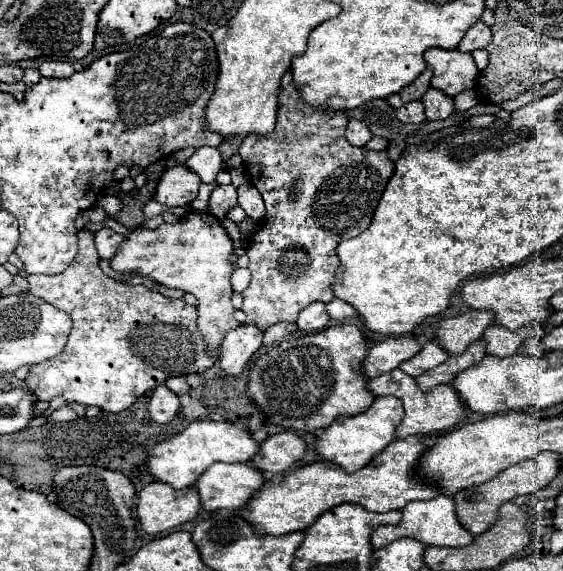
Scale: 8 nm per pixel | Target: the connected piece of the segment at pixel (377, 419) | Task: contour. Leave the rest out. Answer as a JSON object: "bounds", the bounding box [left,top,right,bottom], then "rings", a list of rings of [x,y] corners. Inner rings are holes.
{"bounds":[318,396,404,472],"rings":[[[378,396],[368,410],[364,410],[356,416],[336,418],[318,436],[318,454],[324,460],[340,464],[346,472],[356,472],[356,470],[364,468],[374,456],[378,456],[396,438],[396,428],[402,422],[402,416],[404,416],[404,408],[402,408],[400,398]]]}

